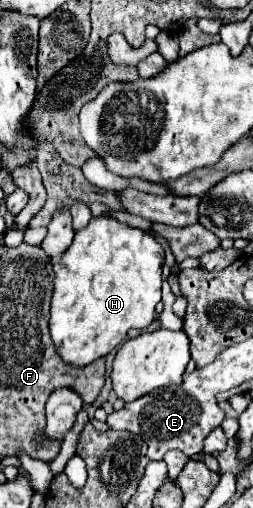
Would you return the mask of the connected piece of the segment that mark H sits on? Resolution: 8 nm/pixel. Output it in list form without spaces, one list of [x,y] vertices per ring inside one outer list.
[[[58,208],[48,224],[48,236],[42,248],[52,258],[66,250],[60,260],[54,262],[56,276],[50,308],[52,342],[64,362],[86,366],[116,348],[130,328],[146,328],[152,324],[156,304],[162,298],[160,274],[164,248],[150,234],[118,222],[112,216],[98,216],[74,236],[70,210]]]

